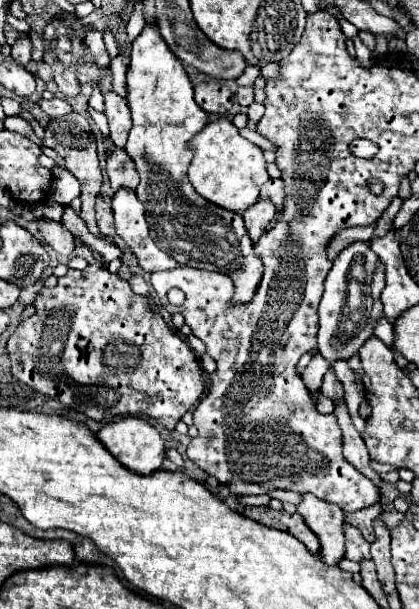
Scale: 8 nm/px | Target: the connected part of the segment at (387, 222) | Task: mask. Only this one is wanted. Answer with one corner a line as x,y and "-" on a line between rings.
395,197
393,199
393,203
389,205
389,209
377,219
377,225
375,225
375,233
373,233
373,237
379,237
379,233
387,233
387,229
393,229
393,219
395,219
395,215
397,215
397,209
401,207
401,199
399,197

